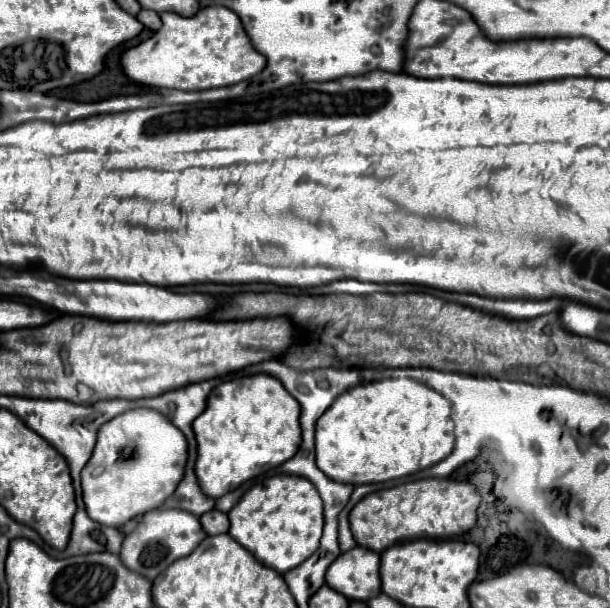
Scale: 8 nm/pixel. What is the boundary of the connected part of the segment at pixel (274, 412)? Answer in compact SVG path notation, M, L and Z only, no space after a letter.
M269 374L243 376L221 382L211 390L207 406L195 418L197 438L197 482L209 498L221 498L243 482L281 466L301 446L299 402Z

